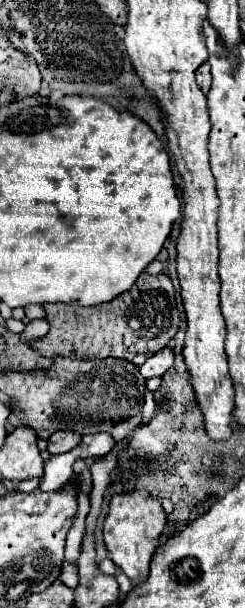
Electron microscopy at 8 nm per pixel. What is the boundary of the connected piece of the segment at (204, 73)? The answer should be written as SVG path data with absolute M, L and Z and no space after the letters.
M204 62L198 70L196 70L196 80L198 80L198 86L204 90L204 92L208 92L208 88L210 88L210 64L208 62Z

